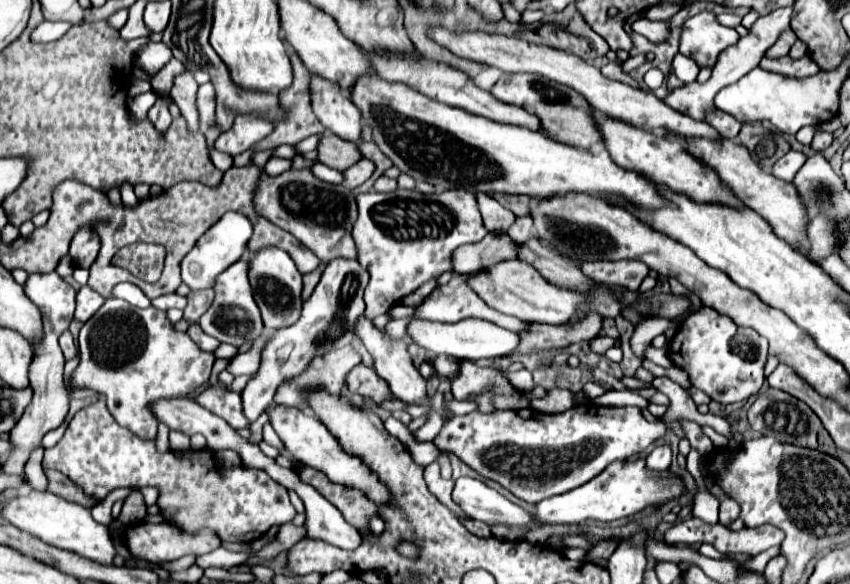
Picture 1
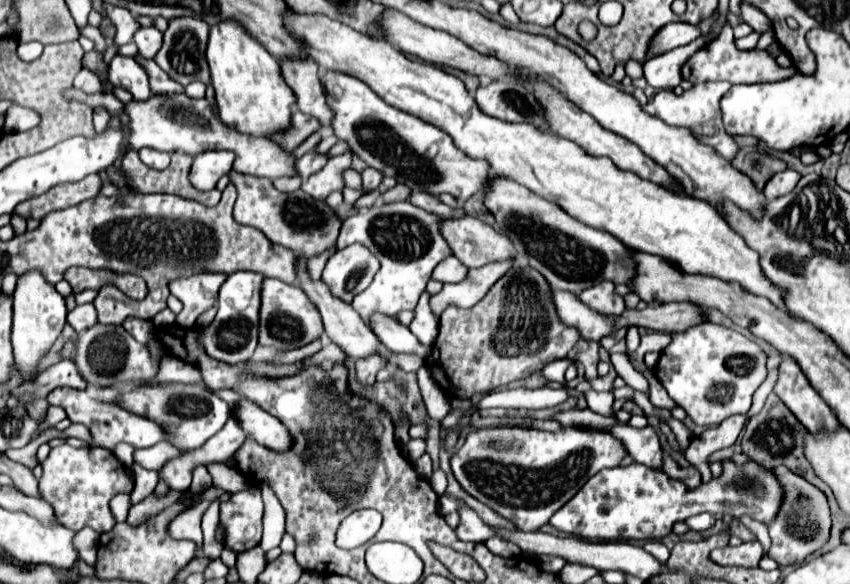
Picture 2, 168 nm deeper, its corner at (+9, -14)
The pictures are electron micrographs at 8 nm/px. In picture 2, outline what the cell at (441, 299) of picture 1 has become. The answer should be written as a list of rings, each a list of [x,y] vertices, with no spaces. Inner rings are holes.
[[[487,264],[481,268],[473,268],[467,276],[467,280],[457,284],[445,284],[443,290],[435,296],[431,296],[429,306],[435,318],[443,314],[447,306],[455,308],[471,308],[475,306],[489,288],[511,268],[511,264]]]

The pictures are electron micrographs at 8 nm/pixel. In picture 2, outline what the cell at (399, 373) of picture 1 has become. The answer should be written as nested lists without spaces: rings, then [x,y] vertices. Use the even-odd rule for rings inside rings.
[[[299,262],[299,270],[297,270],[297,280],[299,280],[303,292],[317,306],[317,310],[319,310],[319,314],[323,318],[327,338],[331,342],[335,342],[349,358],[357,360],[357,358],[367,358],[367,356],[373,356],[373,354],[387,354],[387,350],[381,344],[381,340],[377,338],[377,334],[361,320],[361,316],[349,304],[341,304],[341,300],[337,300],[335,296],[329,296],[329,288],[325,288],[325,284],[321,284],[321,280],[319,282],[305,280],[305,266],[301,262]]]

